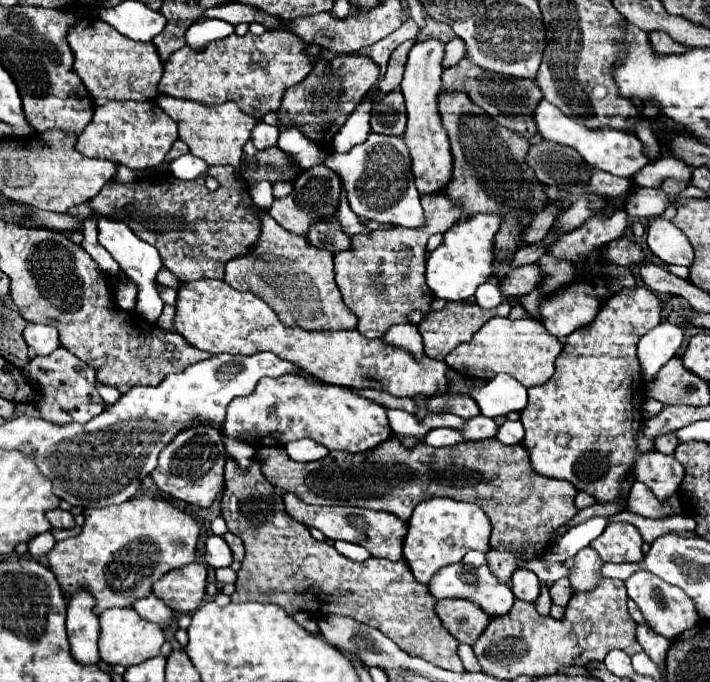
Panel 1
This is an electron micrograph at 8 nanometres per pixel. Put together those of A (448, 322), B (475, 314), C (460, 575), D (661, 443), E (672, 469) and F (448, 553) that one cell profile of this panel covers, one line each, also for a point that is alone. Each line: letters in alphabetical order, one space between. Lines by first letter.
A B
C
D
E
F

